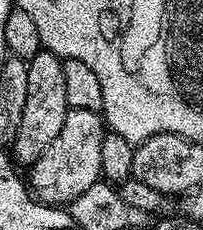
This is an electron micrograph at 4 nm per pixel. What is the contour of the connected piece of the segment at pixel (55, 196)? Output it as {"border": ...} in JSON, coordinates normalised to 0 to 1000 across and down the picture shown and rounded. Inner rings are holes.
{"border":[[[340,474],[291,591],[138,726],[133,791],[158,839],[227,887],[335,887],[424,817],[448,817],[502,770],[488,696],[522,578],[527,552],[483,483]]]}

